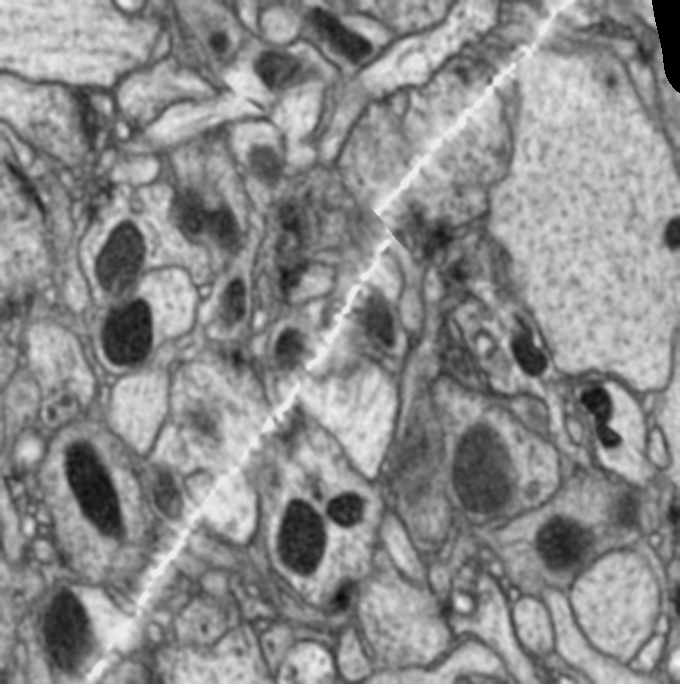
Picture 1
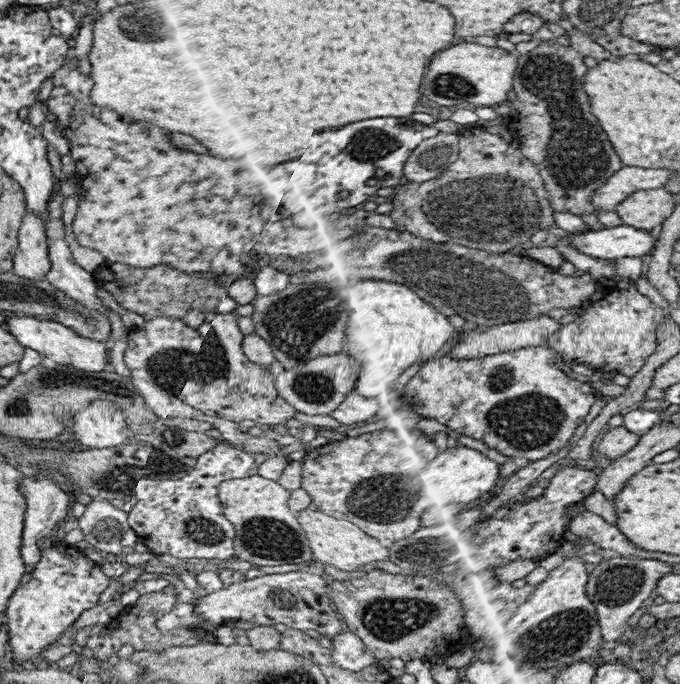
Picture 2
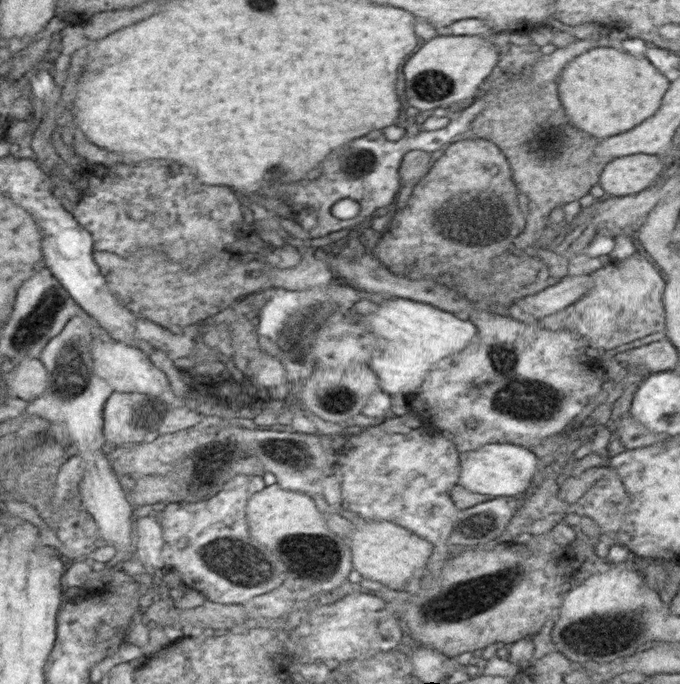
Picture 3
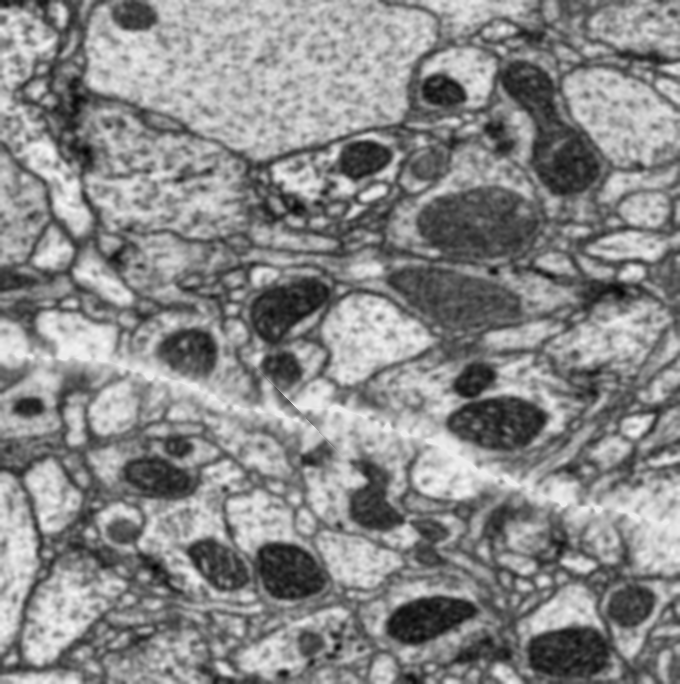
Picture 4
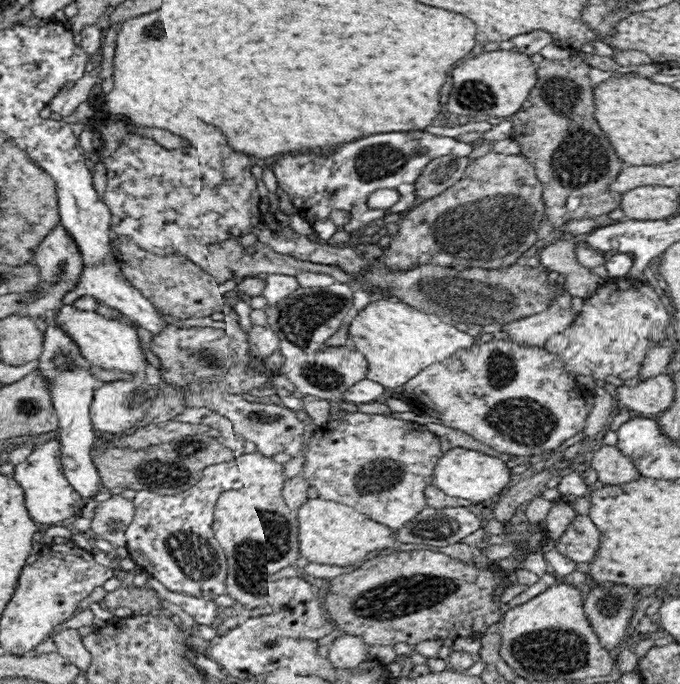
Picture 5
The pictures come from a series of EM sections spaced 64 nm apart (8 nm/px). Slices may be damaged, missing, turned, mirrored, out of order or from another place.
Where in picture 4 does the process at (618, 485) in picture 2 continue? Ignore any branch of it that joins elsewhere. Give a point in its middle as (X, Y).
(669, 427)

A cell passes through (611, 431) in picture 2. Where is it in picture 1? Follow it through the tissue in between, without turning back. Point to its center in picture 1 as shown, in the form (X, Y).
(275, 641)

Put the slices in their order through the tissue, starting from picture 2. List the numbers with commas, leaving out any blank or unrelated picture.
2, 4, 5, 1, 3

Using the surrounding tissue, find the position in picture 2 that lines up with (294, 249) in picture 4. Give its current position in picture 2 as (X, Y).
(305, 252)

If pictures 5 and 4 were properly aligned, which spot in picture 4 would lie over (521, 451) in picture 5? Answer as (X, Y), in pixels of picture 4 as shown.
(495, 453)

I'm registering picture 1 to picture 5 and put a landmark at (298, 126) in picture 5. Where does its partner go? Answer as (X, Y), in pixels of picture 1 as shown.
(527, 252)

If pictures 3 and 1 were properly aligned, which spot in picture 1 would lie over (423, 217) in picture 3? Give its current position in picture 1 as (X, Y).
(480, 422)

